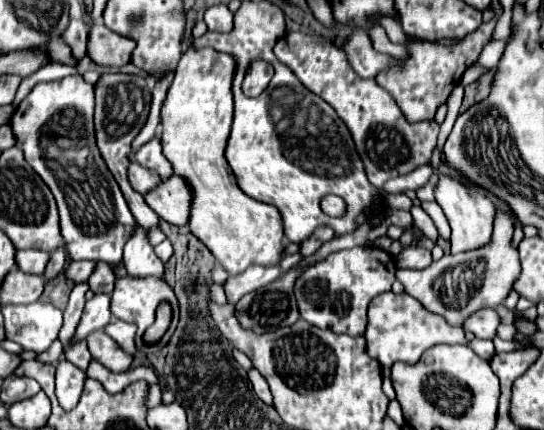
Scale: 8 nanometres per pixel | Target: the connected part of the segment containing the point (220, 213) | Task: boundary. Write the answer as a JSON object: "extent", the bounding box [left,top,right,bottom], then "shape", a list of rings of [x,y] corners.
{"extent":[161,49,283,273],"shape":[[[189,49],[183,53],[177,75],[173,79],[171,89],[167,91],[167,99],[161,109],[161,145],[163,155],[169,159],[173,173],[181,175],[193,191],[191,199],[191,217],[189,229],[191,233],[213,253],[215,261],[229,273],[243,273],[249,265],[273,265],[279,263],[283,251],[283,231],[281,231],[281,215],[277,207],[251,199],[239,189],[229,163],[225,159],[225,145],[231,131],[233,121],[233,95],[231,95],[231,79],[233,79],[235,61],[225,53],[215,53],[213,49]]]}

